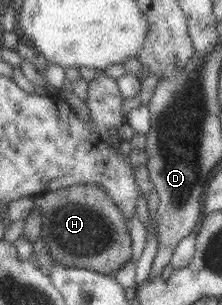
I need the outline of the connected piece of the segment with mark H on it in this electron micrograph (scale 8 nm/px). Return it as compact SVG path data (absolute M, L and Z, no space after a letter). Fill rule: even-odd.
M71 185L49 191L33 199L32 209L41 212L40 236L56 264L113 276L130 259L130 226L99 186Z

